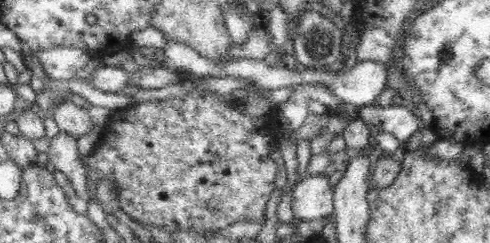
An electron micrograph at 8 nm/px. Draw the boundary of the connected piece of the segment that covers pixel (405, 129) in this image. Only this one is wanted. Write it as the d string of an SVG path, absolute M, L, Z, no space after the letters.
M397 104L388 107L364 105L363 107L360 107L359 113L358 118L366 123L368 123L369 120L372 120L373 124L376 125L380 131L392 134L400 142L408 141L416 130L418 130L418 122L420 122L420 118L410 112L408 108Z

